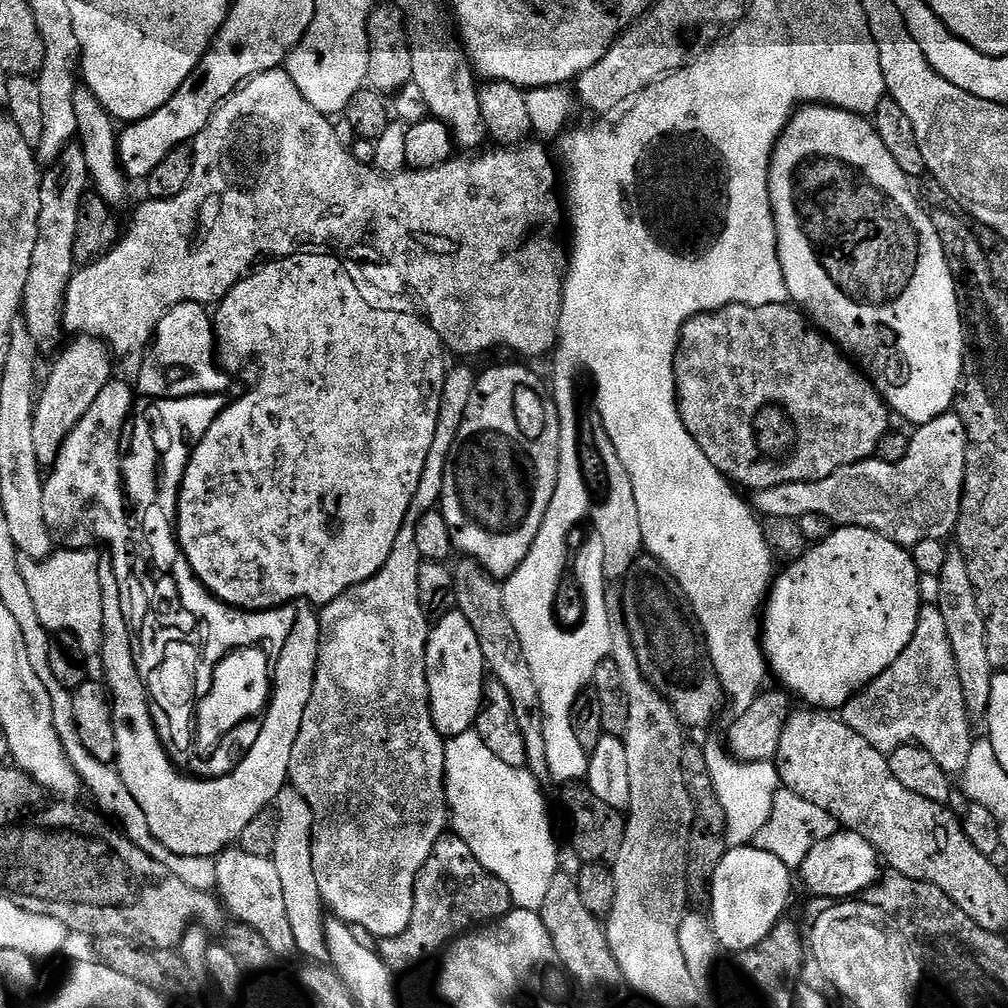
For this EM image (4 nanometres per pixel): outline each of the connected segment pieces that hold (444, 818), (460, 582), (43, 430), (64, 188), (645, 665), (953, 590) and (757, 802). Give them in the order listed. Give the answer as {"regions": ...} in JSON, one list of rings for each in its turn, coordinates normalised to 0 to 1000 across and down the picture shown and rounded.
{"regions":[[[[452,365],[440,374],[440,394],[437,396],[435,407],[435,421],[431,427],[431,438],[427,442],[427,450],[423,454],[423,462],[419,466],[419,474],[411,494],[407,498],[407,506],[399,518],[399,526],[395,526],[395,534],[391,534],[391,546],[387,546],[387,554],[383,554],[383,562],[371,569],[363,577],[343,585],[331,597],[320,600],[316,604],[317,613],[317,644],[315,645],[315,661],[312,669],[312,685],[308,688],[308,696],[304,700],[304,708],[300,708],[300,724],[296,724],[296,732],[292,732],[292,744],[288,744],[288,760],[286,761],[286,773],[289,781],[304,792],[311,808],[310,819],[310,858],[312,859],[312,872],[314,873],[317,886],[321,892],[324,904],[334,913],[348,917],[358,926],[366,925],[372,931],[394,929],[407,919],[407,907],[411,907],[411,875],[415,863],[427,851],[427,843],[431,843],[431,835],[435,835],[437,829],[441,828],[446,817],[444,804],[444,789],[440,783],[440,739],[441,731],[429,715],[429,705],[425,695],[425,674],[423,673],[423,641],[427,617],[423,609],[419,609],[419,601],[415,601],[415,565],[418,562],[415,542],[411,538],[411,522],[419,510],[430,507],[436,501],[438,490],[438,474],[440,463],[444,457],[444,447],[448,441],[448,434],[452,432],[460,417],[460,408],[464,402],[464,396],[468,394],[470,369],[464,365]]],[[[456,554],[453,557],[448,563],[451,602],[470,624],[470,630],[474,632],[474,641],[478,641],[480,662],[486,668],[487,674],[498,677],[502,688],[506,688],[506,700],[510,700],[510,716],[514,716],[514,724],[518,724],[518,736],[522,738],[524,765],[533,772],[543,771],[542,724],[538,712],[538,692],[534,692],[534,681],[530,681],[530,669],[526,669],[526,657],[522,657],[522,649],[510,625],[510,617],[506,617],[497,576],[485,571],[474,558],[463,554]]],[[[76,332],[72,337],[75,338],[65,342],[63,350],[57,355],[56,362],[44,381],[44,390],[41,388],[35,398],[33,433],[40,462],[55,460],[60,443],[63,441],[75,420],[82,415],[85,407],[89,407],[89,403],[93,403],[93,395],[97,395],[97,391],[113,373],[110,357],[112,354],[102,337],[80,332]]],[[[75,141],[68,143],[53,163],[47,164],[40,177],[38,238],[34,240],[34,252],[30,256],[30,276],[26,276],[22,314],[34,339],[44,347],[54,344],[56,336],[62,333],[63,294],[67,291],[67,281],[76,265],[71,249],[73,228],[77,228],[77,204],[88,183],[85,155]]],[[[639,550],[625,562],[615,583],[621,625],[637,669],[661,692],[680,723],[698,722],[710,710],[719,688],[698,642],[696,628],[675,582],[652,556]]],[[[951,546],[939,549],[932,569],[933,584],[928,602],[933,604],[935,617],[938,617],[938,633],[942,635],[946,661],[950,667],[950,677],[954,683],[956,699],[961,711],[979,711],[982,696],[982,677],[986,664],[978,649],[978,623],[976,614],[970,605],[966,585],[962,581],[962,567],[958,565],[958,554]]],[[[717,737],[697,739],[702,773],[706,775],[712,796],[718,805],[718,827],[726,839],[742,839],[747,836],[752,823],[764,812],[768,790],[776,781],[774,769],[766,754],[751,758],[739,758],[730,753]]]]}

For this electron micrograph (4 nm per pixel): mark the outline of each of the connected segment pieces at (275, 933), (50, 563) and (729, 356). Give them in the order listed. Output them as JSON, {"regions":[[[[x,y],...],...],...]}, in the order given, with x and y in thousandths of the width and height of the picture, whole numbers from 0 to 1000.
{"regions":[[[[236,839],[227,840],[213,850],[216,875],[213,884],[223,902],[236,909],[237,916],[246,917],[260,927],[262,934],[272,942],[293,941],[292,923],[288,923],[288,911],[284,907],[284,895],[276,863],[265,849],[244,847]]],[[[63,544],[53,547],[47,556],[21,555],[20,568],[34,595],[34,605],[42,621],[52,629],[70,629],[79,641],[79,648],[88,656],[98,656],[103,640],[103,618],[101,617],[101,577],[97,573],[100,549],[95,544]]],[[[785,301],[760,304],[722,302],[708,310],[693,310],[690,313],[686,313],[675,328],[671,357],[668,359],[668,373],[671,376],[671,402],[675,405],[675,414],[688,438],[692,438],[696,450],[700,450],[700,454],[704,454],[704,458],[708,458],[710,465],[727,481],[735,485],[743,484],[743,489],[746,490],[777,480],[823,474],[823,470],[827,470],[827,466],[835,462],[868,453],[871,438],[883,428],[883,406],[864,377],[813,325],[804,320],[803,314],[793,305]]]]}

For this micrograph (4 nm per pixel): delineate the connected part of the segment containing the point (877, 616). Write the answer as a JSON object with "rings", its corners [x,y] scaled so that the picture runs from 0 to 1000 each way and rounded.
{"rings":[[[840,522],[830,523],[821,531],[814,540],[807,540],[799,547],[797,552],[785,557],[778,568],[769,572],[764,586],[760,592],[760,602],[756,607],[756,642],[760,652],[760,658],[765,670],[775,675],[777,682],[787,691],[795,690],[799,699],[810,704],[833,704],[844,690],[850,687],[856,687],[865,676],[870,675],[877,666],[885,660],[903,641],[903,633],[907,633],[907,625],[911,621],[915,596],[913,594],[914,569],[905,556],[905,550],[896,540],[889,540],[883,534],[871,530],[862,524],[843,524]]]}

